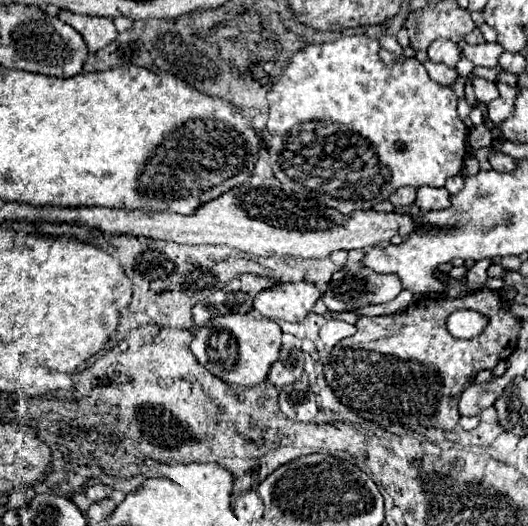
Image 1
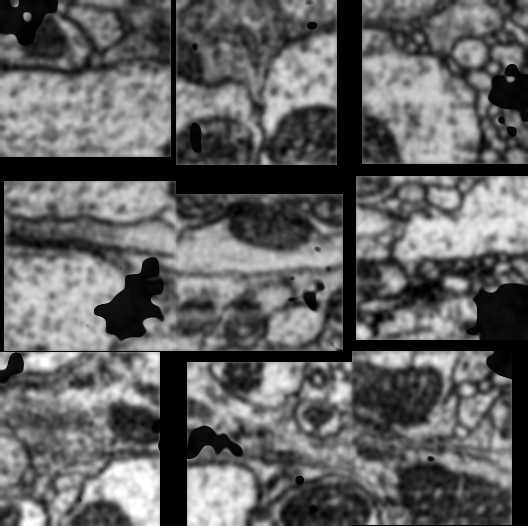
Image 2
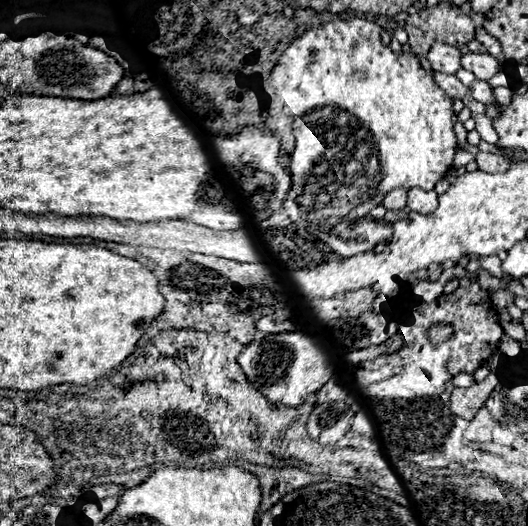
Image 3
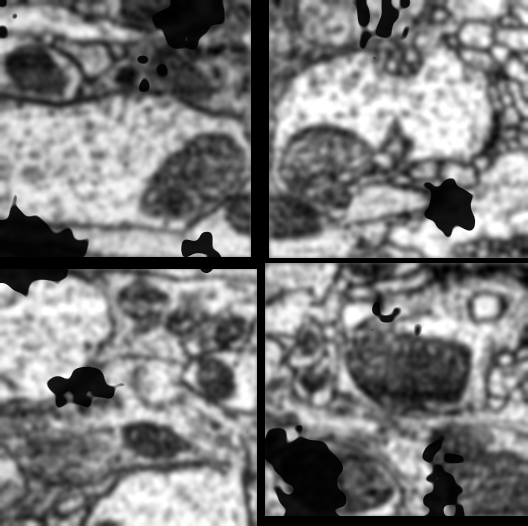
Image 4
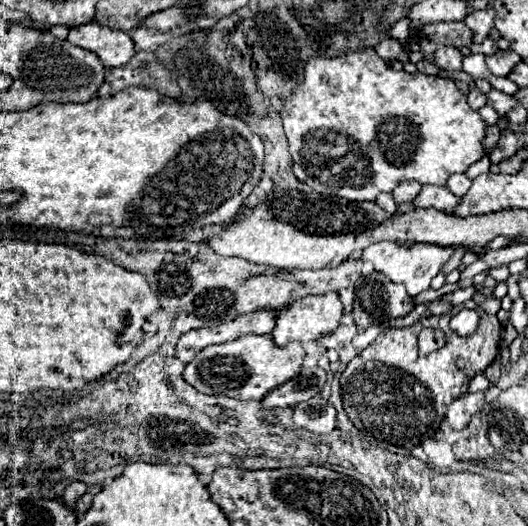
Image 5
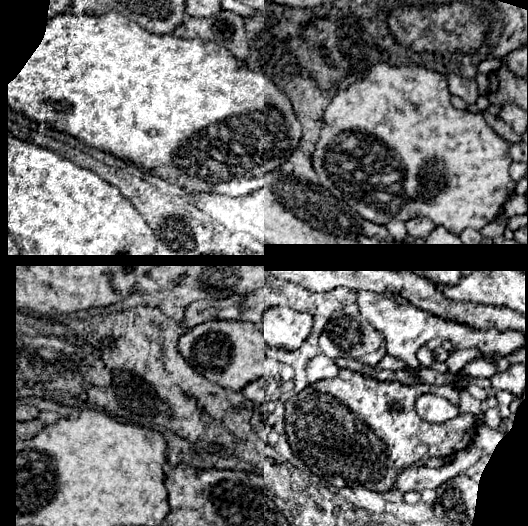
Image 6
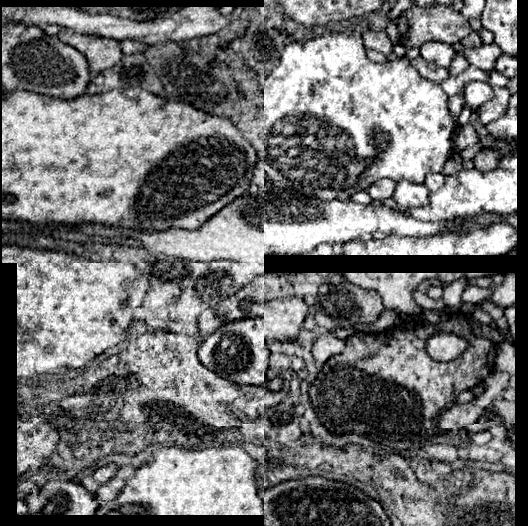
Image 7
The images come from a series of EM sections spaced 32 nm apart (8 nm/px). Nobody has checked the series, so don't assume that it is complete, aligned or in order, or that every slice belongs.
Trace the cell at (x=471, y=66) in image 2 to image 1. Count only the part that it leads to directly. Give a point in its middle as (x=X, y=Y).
(x=445, y=53)

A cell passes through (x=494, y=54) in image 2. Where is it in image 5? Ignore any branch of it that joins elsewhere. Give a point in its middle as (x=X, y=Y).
(x=501, y=64)

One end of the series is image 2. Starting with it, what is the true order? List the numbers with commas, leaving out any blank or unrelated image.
2, 3, 4, 1, 7, 6, 5

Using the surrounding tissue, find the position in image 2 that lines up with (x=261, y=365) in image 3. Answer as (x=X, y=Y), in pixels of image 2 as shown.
(x=231, y=374)

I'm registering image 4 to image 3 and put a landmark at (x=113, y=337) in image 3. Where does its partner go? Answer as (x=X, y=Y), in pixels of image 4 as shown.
(x=62, y=358)

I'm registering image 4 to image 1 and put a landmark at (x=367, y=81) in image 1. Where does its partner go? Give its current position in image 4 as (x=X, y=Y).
(x=372, y=92)

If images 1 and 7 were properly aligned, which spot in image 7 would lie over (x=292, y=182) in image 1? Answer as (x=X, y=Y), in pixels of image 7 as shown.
(x=274, y=173)

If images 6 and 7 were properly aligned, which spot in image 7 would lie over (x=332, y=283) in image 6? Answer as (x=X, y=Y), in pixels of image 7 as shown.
(x=311, y=243)

